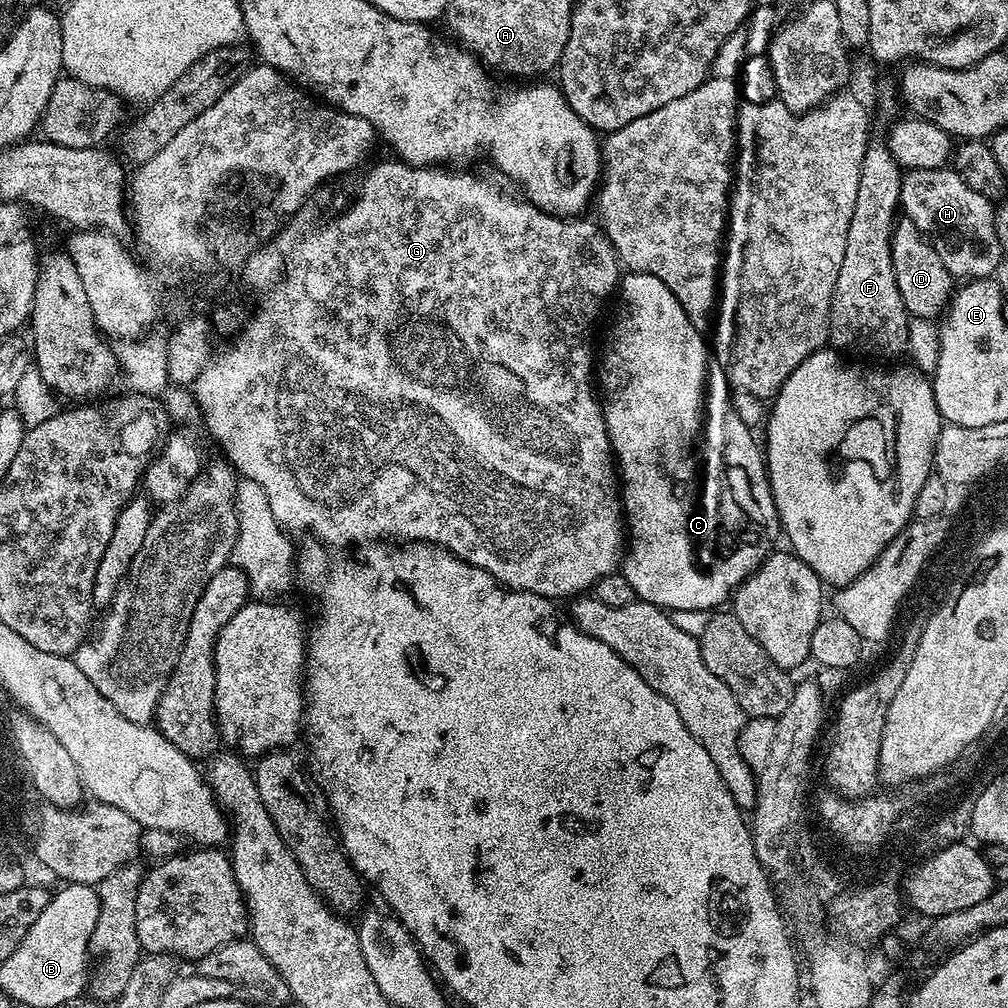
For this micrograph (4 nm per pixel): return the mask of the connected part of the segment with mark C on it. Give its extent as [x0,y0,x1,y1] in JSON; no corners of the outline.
[598,272,778,610]

